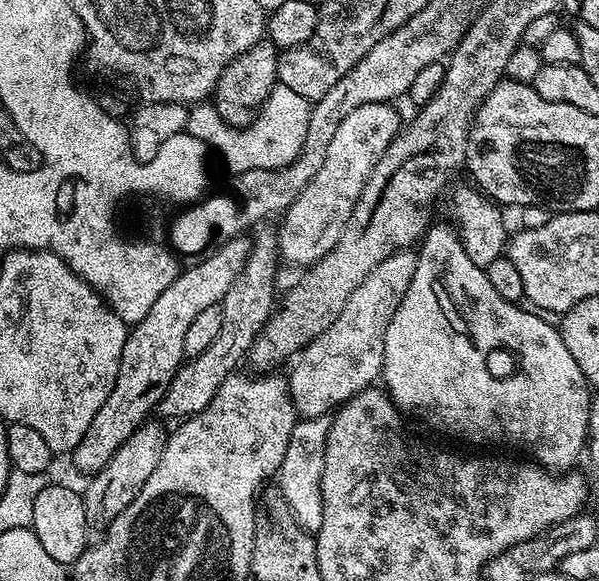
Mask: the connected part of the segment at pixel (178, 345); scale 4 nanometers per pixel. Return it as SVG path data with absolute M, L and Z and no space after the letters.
M235 235L209 255L195 260L191 269L183 268L178 278L168 283L168 288L156 298L156 303L152 303L144 319L129 326L124 351L120 351L120 371L116 371L116 383L112 383L112 395L104 399L104 407L100 407L96 419L92 419L92 427L84 431L84 439L80 439L74 448L72 460L80 472L85 475L99 473L108 459L116 455L124 439L128 439L128 435L139 429L157 410L176 371L184 363L184 335L188 335L188 326L200 311L213 305L221 306L224 295L228 295L228 287L236 283L236 275L240 275L248 263L251 244L249 236Z

